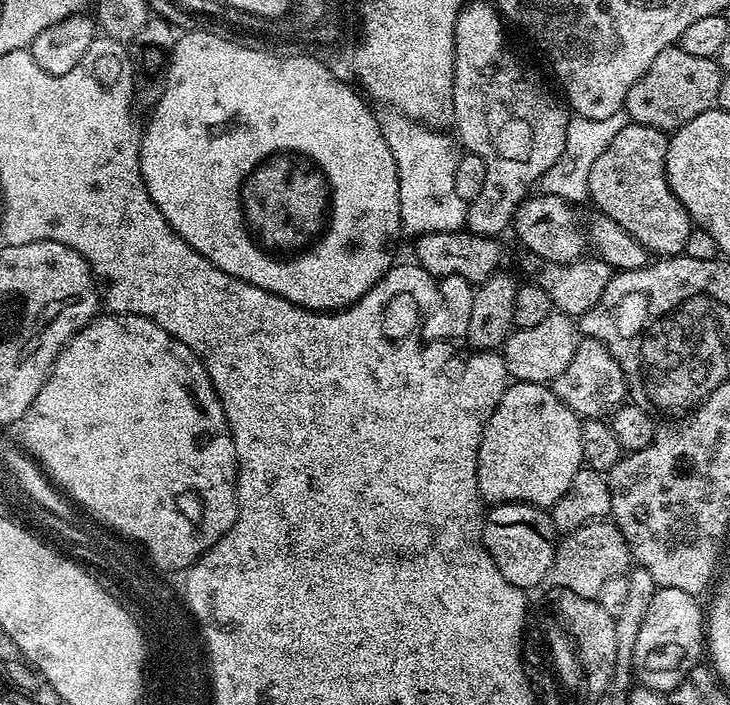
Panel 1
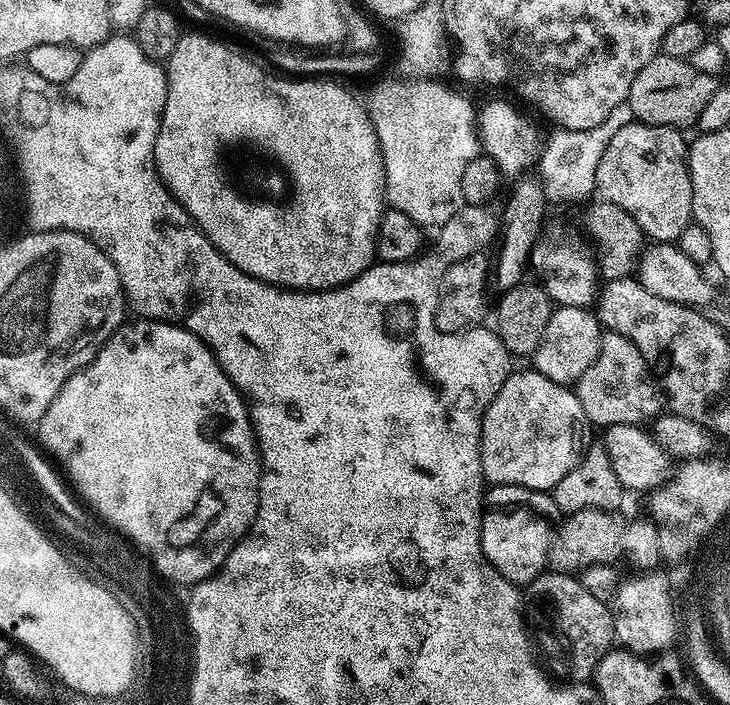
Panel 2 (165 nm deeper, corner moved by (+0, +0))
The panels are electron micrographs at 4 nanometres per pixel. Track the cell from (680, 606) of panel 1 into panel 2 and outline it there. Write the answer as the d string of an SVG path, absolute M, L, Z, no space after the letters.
M644 570L621 579L616 587L616 594L610 601L612 630L617 641L620 640L625 649L637 654L663 653L661 645L672 636L671 608L665 591L665 582L661 579L660 570Z

